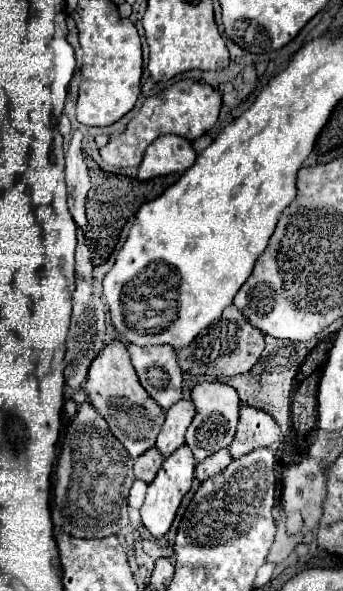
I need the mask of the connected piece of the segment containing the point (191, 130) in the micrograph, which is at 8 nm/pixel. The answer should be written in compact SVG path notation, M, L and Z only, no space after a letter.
M182 80L172 84L170 88L148 96L140 108L140 112L128 122L126 130L110 140L102 150L100 156L106 164L118 166L118 168L128 168L128 166L140 166L142 158L144 158L144 150L162 134L178 134L184 136L188 140L196 140L198 136L202 136L204 132L208 132L220 114L220 94L210 88L208 84L202 82L194 82L194 80Z

